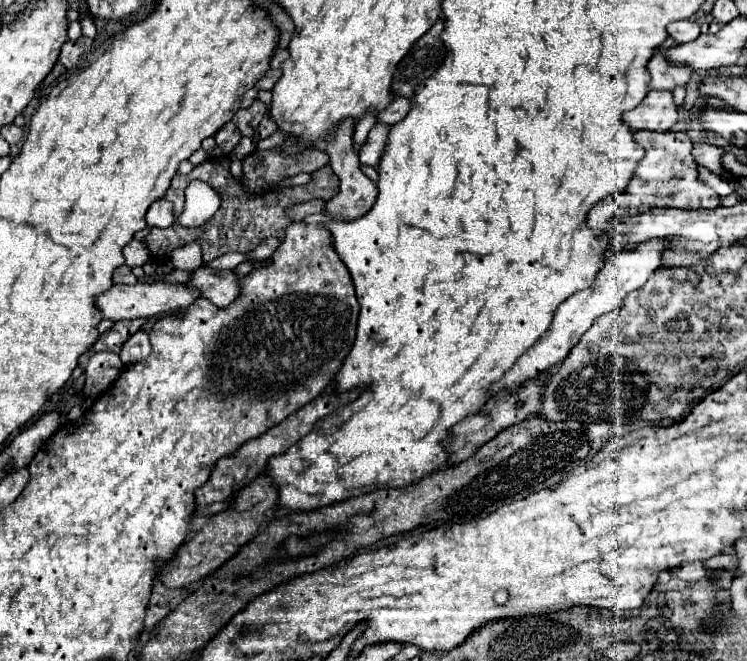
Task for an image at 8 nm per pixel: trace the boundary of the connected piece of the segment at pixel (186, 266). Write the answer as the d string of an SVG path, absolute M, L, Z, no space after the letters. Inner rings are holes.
M198 242L181 246L170 255L170 261L175 269L193 271L203 265L201 247Z

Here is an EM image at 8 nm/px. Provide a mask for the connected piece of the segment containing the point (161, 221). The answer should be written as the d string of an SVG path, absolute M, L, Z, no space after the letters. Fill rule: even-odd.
M157 199L155 203L151 203L145 219L149 227L169 227L175 221L173 203L167 199Z

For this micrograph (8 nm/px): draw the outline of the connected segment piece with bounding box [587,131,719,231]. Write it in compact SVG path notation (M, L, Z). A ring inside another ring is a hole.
M635 131L635 141L645 147L647 157L637 167L637 173L625 191L613 193L591 207L587 217L589 227L613 231L615 217L639 215L653 207L717 207L719 205L719 197L715 195L715 191L699 179L699 165L693 163L691 157L693 143L687 133Z

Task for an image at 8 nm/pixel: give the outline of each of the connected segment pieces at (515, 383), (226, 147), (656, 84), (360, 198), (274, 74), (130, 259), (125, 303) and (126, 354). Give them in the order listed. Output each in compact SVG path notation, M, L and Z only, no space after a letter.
M657 237L657 239L649 239L639 243L633 249L623 249L621 253L611 253L603 265L603 269L597 273L593 285L589 289L577 291L575 295L571 295L567 301L563 301L553 317L553 323L549 327L549 331L529 349L521 355L521 359L513 365L513 369L509 369L509 373L505 373L505 377L501 379L501 385L497 385L497 389L493 389L493 393L497 393L499 389L513 389L519 387L523 381L535 377L537 373L549 371L555 363L561 363L567 353L577 345L577 341L581 339L581 335L593 325L593 321L603 315L609 313L613 309L617 309L625 295L643 287L645 281L649 279L649 275L661 267L663 263L663 253L665 249L669 249L669 241L667 237Z
M233 121L225 123L225 125L215 133L217 145L219 145L223 151L227 151L227 153L233 151L233 147L239 143L239 139L241 139L241 133L237 131L237 127L235 127Z
M667 37L667 41L657 49L657 53L651 57L647 69L651 73L651 89L669 89L673 91L673 87L677 85L685 85L691 77L691 69L689 65L673 65L667 61L665 53L675 47L673 37Z
M347 121L345 125L341 125L341 129L337 129L337 133L333 137L327 137L327 155L331 157L331 169L333 173L339 177L341 185L339 185L339 193L327 203L327 211L333 219L341 219L341 221L353 221L363 217L375 203L377 197L377 187L373 181L369 181L361 171L359 171L359 157L353 151L353 121Z
M269 69L269 71L255 83L255 89L273 89L273 85L277 83L279 77L281 77L281 71L279 71L279 69Z
M135 239L129 245L125 245L123 255L125 255L127 267L137 267L137 265L143 265L145 261L149 261L149 249L145 247L143 241L135 241Z
M149 281L149 283L135 283L135 285L113 285L105 293L97 295L97 309L103 315L103 319L109 321L127 321L127 319L149 319L155 315L163 315L169 311L183 309L191 305L199 297L197 291L183 287L183 285L173 285L165 281Z
M137 331L133 337L129 337L129 341L123 345L119 355L121 355L121 361L129 365L133 361L143 361L149 353L151 353L149 335L145 331Z

